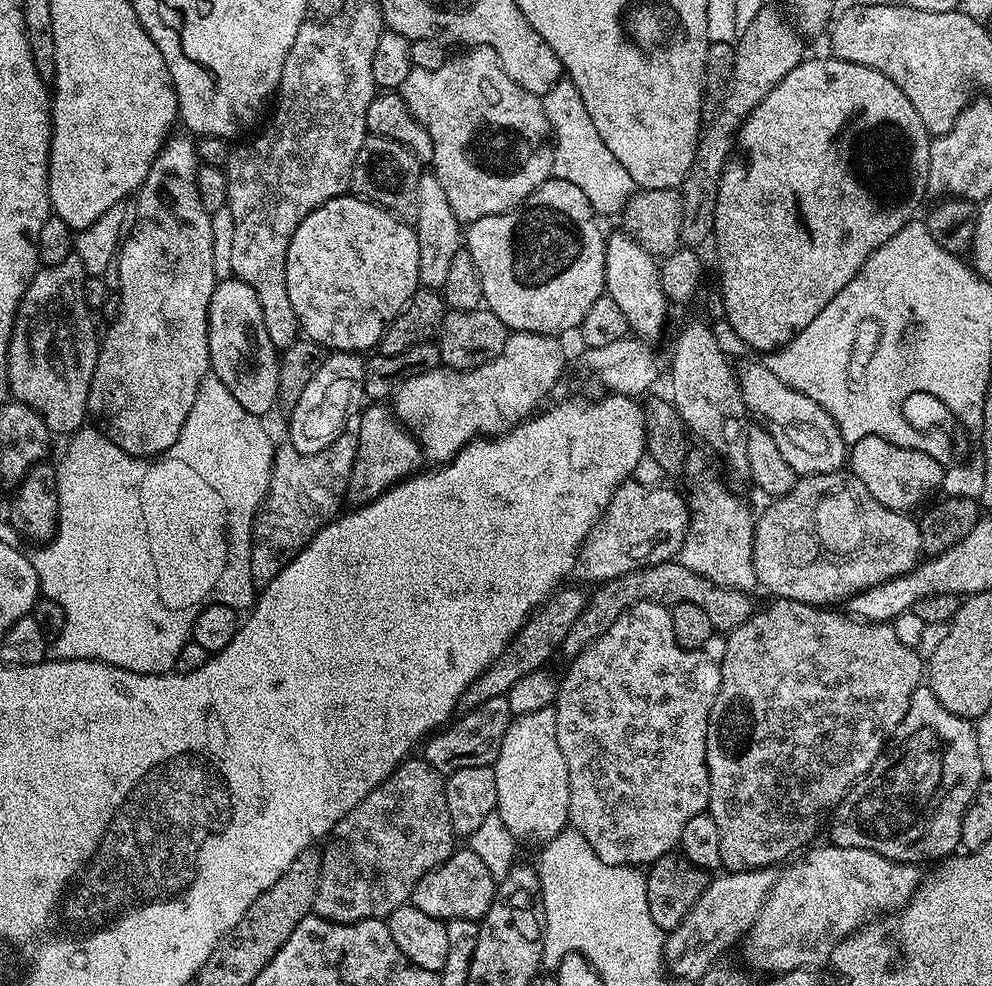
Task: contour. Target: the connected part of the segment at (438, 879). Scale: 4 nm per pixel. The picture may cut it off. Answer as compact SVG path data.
M464 846L460 852L453 851L443 864L427 872L414 886L410 902L422 914L430 914L435 920L474 920L481 921L490 910L492 900L496 897L498 884L492 878L486 863L471 848Z

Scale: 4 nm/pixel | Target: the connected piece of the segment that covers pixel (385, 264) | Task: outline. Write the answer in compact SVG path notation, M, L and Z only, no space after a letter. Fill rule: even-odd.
M355 194L335 196L333 200L327 200L325 204L318 206L318 210L306 214L306 218L302 218L298 230L294 230L294 234L290 238L290 246L286 254L286 294L290 294L290 306L294 306L294 314L300 323L301 333L307 339L313 340L315 344L322 345L326 350L364 354L375 349L379 345L380 339L384 337L384 331L391 326L392 319L404 309L404 305L416 292L419 284L418 238L415 227L401 217L394 216L384 208L380 208L377 204L371 204L369 200L361 200Z

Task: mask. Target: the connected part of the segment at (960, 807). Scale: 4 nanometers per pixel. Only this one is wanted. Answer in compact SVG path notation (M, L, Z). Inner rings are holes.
M956 780L946 788L942 796L938 796L938 800L932 806L918 810L916 820L898 828L892 836L886 838L882 846L870 846L870 851L874 854L882 854L882 858L887 860L903 864L924 866L927 860L939 862L953 855L961 847L962 818L971 801L972 799L966 794L966 782Z

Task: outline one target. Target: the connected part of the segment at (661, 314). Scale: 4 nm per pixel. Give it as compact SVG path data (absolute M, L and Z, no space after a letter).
M617 230L613 236L611 233L605 239L604 249L606 250L604 286L607 299L618 302L618 310L626 318L633 337L651 340L650 338L654 338L657 334L663 332L664 323L668 320L668 307L670 307L668 295L662 290L660 266L657 257L650 255L646 250L642 250L642 246L638 246L638 242L634 242L634 238L630 238L627 232L623 230Z

